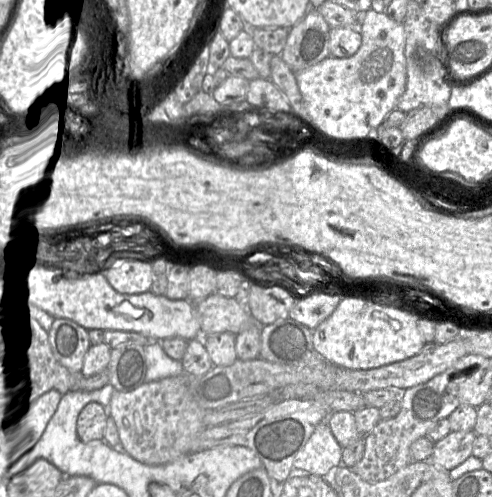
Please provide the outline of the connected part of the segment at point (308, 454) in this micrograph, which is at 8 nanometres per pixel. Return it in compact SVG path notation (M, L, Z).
M321 422L296 456L293 468L324 477L331 469L342 465L342 451L343 447L336 441L327 422Z

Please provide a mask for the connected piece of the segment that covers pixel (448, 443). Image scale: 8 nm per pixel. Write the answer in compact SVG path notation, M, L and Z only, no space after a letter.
M474 430L451 431L443 439L434 443L429 461L437 467L451 471L472 456L476 436Z

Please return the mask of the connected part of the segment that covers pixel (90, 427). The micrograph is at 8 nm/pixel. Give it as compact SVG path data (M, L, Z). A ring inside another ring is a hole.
M95 402L88 403L77 418L76 432L79 440L82 443L103 440L107 418L107 407Z

